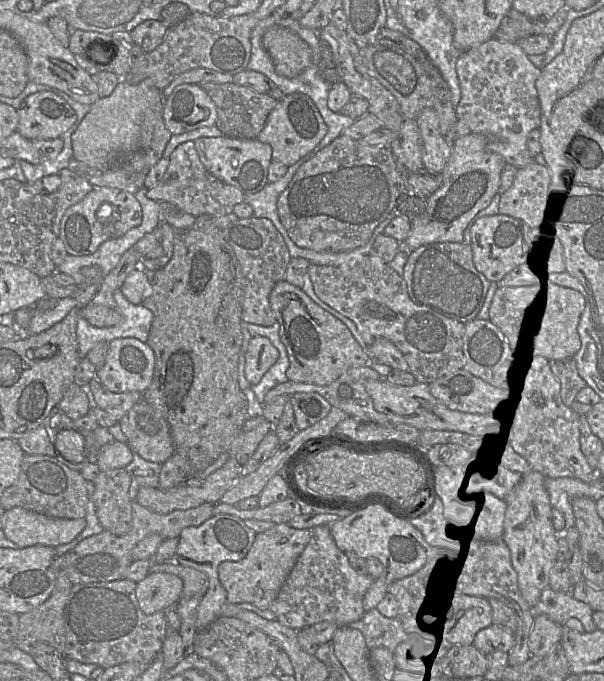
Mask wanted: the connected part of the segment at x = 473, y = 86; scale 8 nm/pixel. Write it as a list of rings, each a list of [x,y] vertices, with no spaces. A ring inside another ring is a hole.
[[[492,38],[486,42],[473,46],[465,52],[462,52],[456,63],[456,72],[461,91],[461,99],[456,107],[458,119],[464,120],[472,133],[478,133],[486,136],[491,142],[491,149],[500,154],[508,165],[515,166],[516,168],[523,168],[534,162],[534,157],[531,156],[527,148],[527,136],[532,130],[539,129],[541,124],[541,108],[536,89],[536,81],[540,77],[542,71],[530,62],[528,55],[524,53],[516,42],[500,41],[499,39]]]

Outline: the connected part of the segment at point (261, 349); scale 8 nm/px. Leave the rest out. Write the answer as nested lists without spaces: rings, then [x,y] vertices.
[[[252,336],[245,353],[244,373],[246,379],[252,385],[259,383],[278,358],[279,351],[268,338]]]

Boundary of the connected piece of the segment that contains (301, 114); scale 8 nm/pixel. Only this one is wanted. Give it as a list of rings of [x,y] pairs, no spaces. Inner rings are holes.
[[[293,93],[278,101],[257,139],[271,146],[272,161],[289,167],[312,151],[326,133],[327,125],[311,98],[302,93]]]

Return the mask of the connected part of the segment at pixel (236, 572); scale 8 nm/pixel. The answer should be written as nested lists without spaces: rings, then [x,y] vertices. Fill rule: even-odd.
[[[288,523],[275,524],[269,530],[256,534],[243,559],[223,561],[218,565],[218,578],[226,591],[227,602],[248,602],[259,609],[269,609],[312,535],[313,528],[295,529]]]

